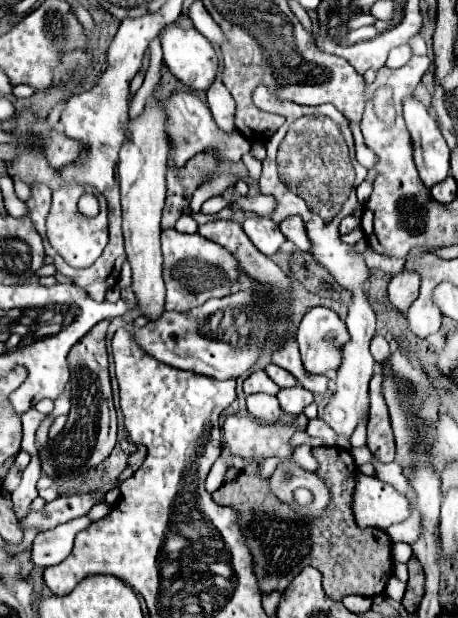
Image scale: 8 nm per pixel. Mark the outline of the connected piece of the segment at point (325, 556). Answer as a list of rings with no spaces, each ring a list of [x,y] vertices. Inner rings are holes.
[[[312,448],[318,460],[316,474],[328,482],[330,504],[320,518],[304,518],[286,502],[280,502],[268,486],[266,478],[256,474],[258,462],[248,462],[236,480],[222,484],[212,498],[220,506],[230,506],[244,522],[242,528],[250,534],[246,544],[254,558],[254,574],[260,592],[284,592],[304,566],[314,566],[322,572],[322,586],[328,598],[342,600],[348,594],[378,596],[384,592],[392,576],[392,542],[384,530],[366,528],[364,532],[352,520],[352,488],[356,480],[356,464],[342,448]],[[260,518],[260,520],[258,520]],[[296,522],[296,524],[286,524]],[[268,530],[268,534],[266,534]]]

